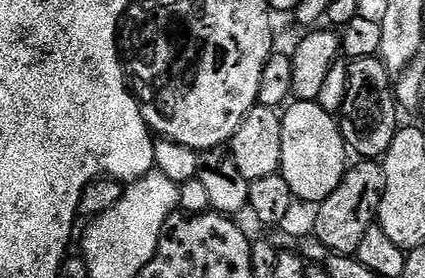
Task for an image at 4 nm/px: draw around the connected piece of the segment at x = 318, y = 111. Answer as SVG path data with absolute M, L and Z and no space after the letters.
M316 101L291 102L281 114L281 175L292 189L295 200L317 205L336 189L348 169L348 148L343 141L341 128L335 116L324 110Z

